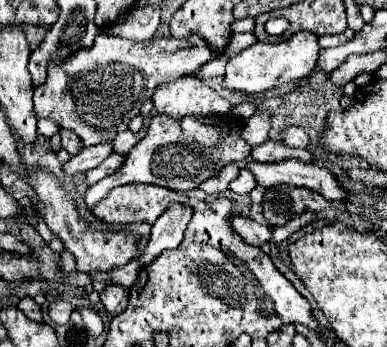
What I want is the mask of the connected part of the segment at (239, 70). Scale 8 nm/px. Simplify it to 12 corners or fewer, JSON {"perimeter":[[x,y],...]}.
{"perimeter":[[318,36],[256,42],[228,60],[222,86],[266,92],[308,76]]}

